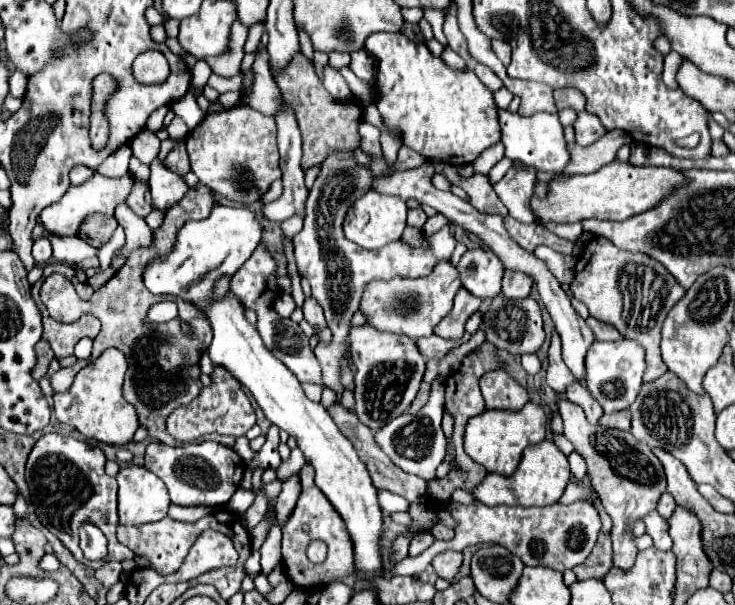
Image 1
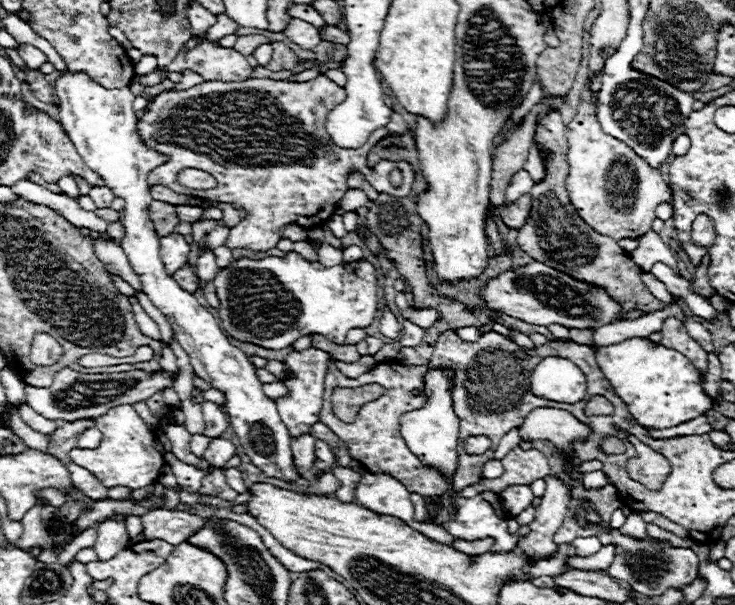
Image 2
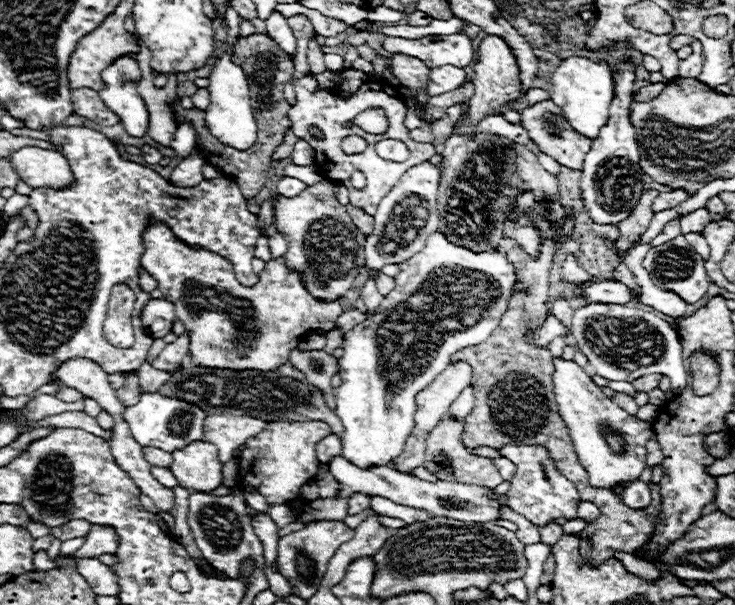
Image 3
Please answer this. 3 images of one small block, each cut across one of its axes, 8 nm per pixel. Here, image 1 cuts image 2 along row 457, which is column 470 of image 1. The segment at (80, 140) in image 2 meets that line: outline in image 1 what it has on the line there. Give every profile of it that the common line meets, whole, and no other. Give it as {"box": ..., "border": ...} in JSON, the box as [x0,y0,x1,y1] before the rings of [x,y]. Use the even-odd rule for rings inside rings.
{"box":[458,248,504,298],"border":[[[470,248],[458,262],[458,274],[462,286],[478,298],[494,298],[500,292],[504,266],[500,258],[486,248]]]}

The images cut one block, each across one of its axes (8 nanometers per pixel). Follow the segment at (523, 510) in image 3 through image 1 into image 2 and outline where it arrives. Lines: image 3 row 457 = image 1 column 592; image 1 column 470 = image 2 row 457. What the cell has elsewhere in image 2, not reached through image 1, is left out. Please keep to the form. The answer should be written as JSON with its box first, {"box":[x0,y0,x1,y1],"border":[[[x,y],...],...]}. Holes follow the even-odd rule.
{"box":[458,446,550,498],"border":[[[516,446],[516,450],[512,450],[504,460],[504,474],[496,480],[480,480],[468,488],[462,488],[458,494],[464,498],[474,498],[476,494],[480,494],[482,490],[492,490],[494,494],[502,494],[504,488],[508,486],[530,486],[534,480],[538,478],[546,478],[550,472],[548,460],[542,452],[538,450],[522,450],[520,446]]]}

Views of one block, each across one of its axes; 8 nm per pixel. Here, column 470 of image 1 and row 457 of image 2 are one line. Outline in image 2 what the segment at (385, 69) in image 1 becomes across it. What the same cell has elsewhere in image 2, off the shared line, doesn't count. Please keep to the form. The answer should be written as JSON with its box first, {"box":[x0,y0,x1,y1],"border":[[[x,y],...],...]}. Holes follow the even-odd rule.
{"box":[69,406,164,488],"border":[[[116,406],[98,418],[98,430],[104,434],[104,440],[94,450],[74,448],[69,452],[70,459],[89,470],[107,487],[126,486],[126,488],[142,488],[156,482],[160,468],[164,466],[164,458],[154,450],[154,434],[140,420],[134,406]]]}

